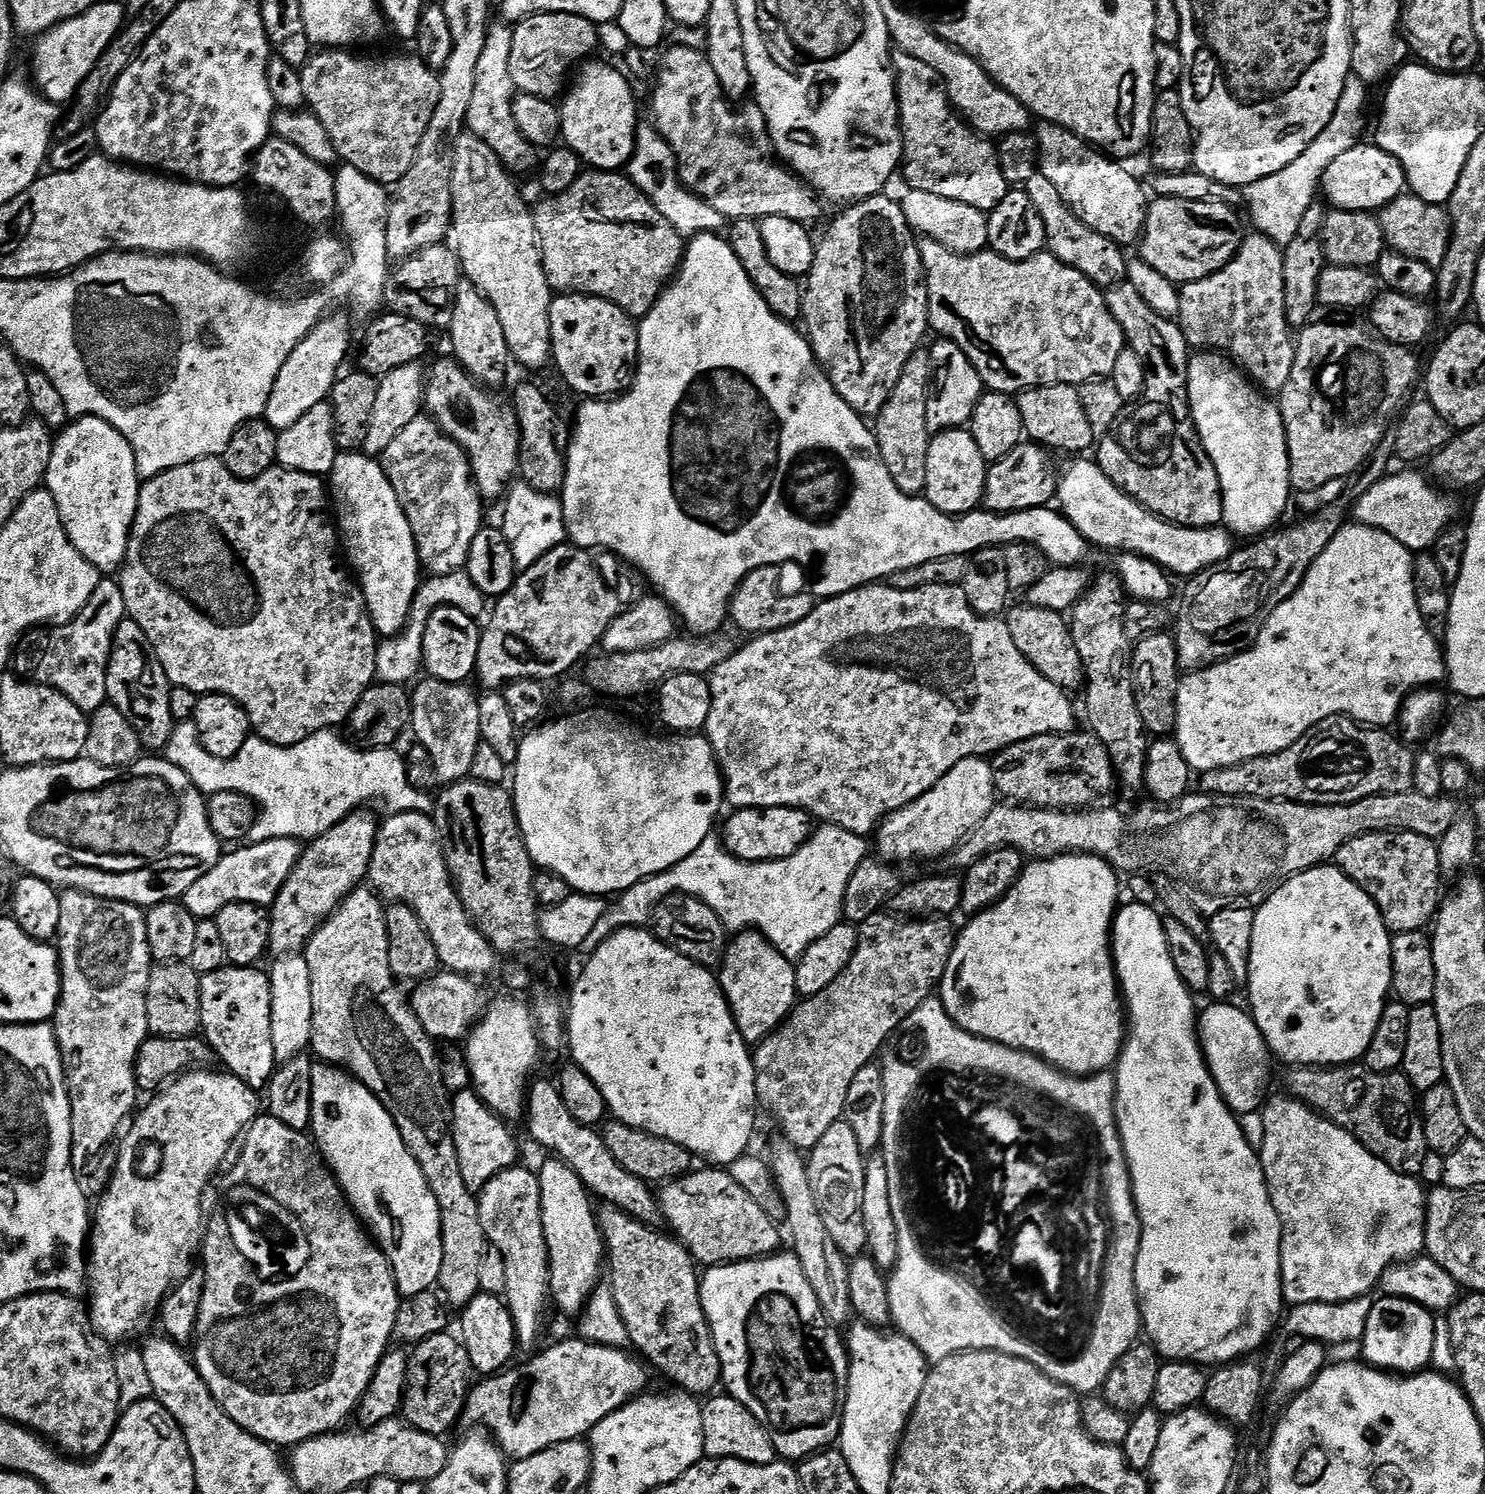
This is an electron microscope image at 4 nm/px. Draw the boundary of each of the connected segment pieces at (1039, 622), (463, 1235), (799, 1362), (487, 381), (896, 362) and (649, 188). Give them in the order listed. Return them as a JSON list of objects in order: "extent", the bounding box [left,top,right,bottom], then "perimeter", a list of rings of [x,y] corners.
[{"extent":[1006,602,1085,690],"perimeter":[[[1020,602],[1017,608],[1012,606],[1007,609],[1006,619],[1010,626],[1010,638],[1014,638],[1014,646],[1022,650],[1024,657],[1047,680],[1065,690],[1073,690],[1085,683],[1084,663],[1078,654],[1078,646],[1074,646],[1069,625],[1061,613]]]},{"extent":[302,886,486,1310],"perimeter":[[[357,886],[316,929],[302,952],[310,966],[310,998],[312,999],[312,1031],[314,1052],[321,1061],[339,1066],[365,1084],[380,1099],[382,1106],[394,1118],[402,1134],[402,1142],[410,1150],[414,1162],[422,1170],[440,1211],[442,1230],[442,1270],[438,1281],[443,1299],[453,1309],[463,1310],[481,1293],[478,1286],[478,1266],[486,1241],[478,1216],[477,1193],[466,1190],[458,1166],[458,1150],[454,1150],[451,1122],[450,1093],[443,1084],[439,1070],[435,1041],[418,1022],[412,1005],[396,989],[398,980],[390,968],[390,938],[387,934],[387,914],[381,897],[371,887]]]},{"extent":[700,1250,848,1462],"perimeter":[[[780,1250],[773,1255],[762,1256],[758,1260],[740,1260],[737,1264],[718,1264],[709,1267],[705,1272],[708,1273],[700,1276],[700,1301],[712,1331],[712,1341],[720,1359],[722,1384],[727,1395],[742,1402],[742,1406],[746,1406],[746,1410],[750,1410],[750,1414],[754,1414],[754,1418],[762,1422],[762,1426],[774,1442],[777,1457],[785,1461],[800,1462],[835,1445],[840,1434],[840,1423],[844,1417],[843,1402],[848,1393],[848,1353],[841,1337],[839,1340],[832,1333],[835,1331],[830,1327],[828,1319],[824,1317],[822,1306],[818,1306],[818,1298],[814,1298],[814,1290],[806,1280],[806,1274],[802,1274],[802,1262],[798,1262],[796,1253],[791,1250]]]},{"extent":[446,278,510,386],"perimeter":[[[467,278],[461,279],[456,291],[454,318],[446,329],[446,336],[452,339],[451,355],[481,384],[496,386],[492,384],[500,384],[507,378],[510,353],[498,310],[490,306],[488,299]]]},{"extent":[802,194,929,418],"perimeter":[[[888,194],[866,196],[849,203],[845,208],[848,209],[825,230],[824,237],[819,237],[814,262],[802,288],[804,294],[802,324],[805,324],[803,327],[806,329],[806,339],[812,345],[812,352],[816,355],[816,361],[827,374],[828,380],[834,386],[836,393],[861,416],[875,418],[880,415],[882,406],[886,406],[894,386],[898,386],[898,378],[902,378],[902,370],[906,370],[906,362],[910,362],[914,353],[921,351],[923,344],[920,343],[923,342],[924,335],[929,335],[928,287],[924,281],[924,267],[920,257],[918,236],[911,225],[908,224],[899,199],[891,200]]]},{"extent":[626,127,725,238],"perimeter":[[[641,127],[637,131],[636,148],[632,151],[632,159],[626,165],[626,172],[632,183],[639,186],[642,194],[650,198],[650,202],[654,202],[662,218],[666,218],[666,222],[670,222],[670,226],[674,226],[674,230],[678,230],[680,236],[691,238],[701,236],[704,232],[716,234],[725,227],[725,216],[708,205],[695,192],[690,192],[680,180],[675,154],[654,127]]]}]

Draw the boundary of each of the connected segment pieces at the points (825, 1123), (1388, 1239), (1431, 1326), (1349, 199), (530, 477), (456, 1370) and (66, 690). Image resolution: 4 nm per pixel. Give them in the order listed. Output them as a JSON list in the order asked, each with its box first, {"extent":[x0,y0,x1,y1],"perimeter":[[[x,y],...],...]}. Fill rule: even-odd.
[{"extent":[752,914,958,1150],"perimeter":[[[877,914],[871,916],[868,921],[859,925],[858,931],[860,933],[860,941],[858,942],[858,946],[854,950],[854,958],[850,958],[850,962],[846,966],[846,970],[842,970],[842,974],[838,974],[838,978],[834,978],[834,982],[830,982],[830,986],[826,986],[826,990],[822,990],[822,994],[814,994],[813,996],[801,999],[799,1003],[797,1003],[796,1007],[793,1008],[792,1013],[786,1017],[785,1020],[780,1024],[780,1027],[775,1028],[772,1033],[768,1035],[768,1037],[762,1041],[761,1044],[755,1045],[754,1051],[752,1052],[752,1065],[754,1066],[754,1070],[756,1071],[756,1094],[761,1105],[768,1104],[768,1108],[770,1111],[776,1115],[776,1120],[780,1123],[780,1128],[782,1131],[783,1139],[789,1140],[791,1144],[794,1145],[795,1148],[799,1148],[801,1150],[811,1150],[814,1146],[818,1146],[818,1141],[822,1139],[822,1134],[826,1134],[826,1130],[830,1130],[830,1126],[834,1126],[834,1122],[838,1122],[842,1119],[844,1114],[844,1107],[846,1106],[846,1094],[850,1090],[850,1082],[854,1082],[854,1077],[858,1074],[858,1070],[862,1070],[862,1066],[866,1066],[867,1064],[873,1063],[877,1059],[876,1055],[880,1052],[880,1047],[883,1046],[884,1043],[891,1041],[893,1037],[895,1037],[896,1031],[898,1031],[899,1026],[902,1022],[908,1021],[910,1018],[910,1014],[914,1014],[914,1010],[918,1010],[918,1006],[922,1006],[922,1002],[926,1002],[930,997],[939,989],[940,987],[940,979],[944,977],[944,971],[946,970],[946,962],[950,962],[950,954],[954,950],[954,946],[956,945],[956,938],[958,935],[957,929],[954,927],[952,929],[952,920],[948,918],[901,918],[895,914],[887,914],[888,916],[884,916],[885,914]]]},{"extent":[1260,1096,1426,1305],"perimeter":[[[1276,1096],[1265,1103],[1262,1111],[1266,1122],[1266,1138],[1262,1138],[1260,1165],[1266,1178],[1266,1186],[1270,1198],[1274,1202],[1274,1210],[1278,1210],[1278,1218],[1282,1222],[1282,1246],[1280,1247],[1280,1273],[1282,1274],[1282,1294],[1289,1305],[1302,1303],[1346,1303],[1348,1300],[1367,1297],[1380,1283],[1383,1272],[1397,1262],[1405,1262],[1419,1257],[1425,1251],[1424,1244],[1424,1205],[1426,1203],[1426,1188],[1417,1177],[1407,1176],[1395,1172],[1386,1162],[1382,1162],[1358,1138],[1329,1120],[1327,1116],[1320,1115],[1315,1108],[1303,1100],[1292,1096]]]},{"extent":[1363,1295,1436,1374],"perimeter":[[[1381,1295],[1366,1319],[1363,1359],[1374,1368],[1393,1374],[1415,1374],[1429,1367],[1436,1352],[1436,1320],[1423,1303]]]},{"extent":[1322,142,1408,213],"perimeter":[[[1361,142],[1346,154],[1334,159],[1322,177],[1322,196],[1332,203],[1333,209],[1342,212],[1371,212],[1379,213],[1388,203],[1406,192],[1408,179],[1404,167],[1398,158],[1394,158],[1386,150],[1382,150],[1375,143]]]},{"extent":[512,382,570,493],"perimeter":[[[522,382],[514,390],[512,405],[519,419],[520,450],[518,472],[521,479],[536,491],[557,493],[564,487],[567,468],[568,441],[570,430],[562,420],[543,390],[530,383]]]},{"extent":[401,1332,474,1437],"perimeter":[[[450,1332],[430,1336],[415,1345],[408,1356],[408,1387],[401,1405],[402,1418],[408,1424],[426,1434],[434,1434],[438,1437],[445,1437],[446,1432],[453,1428],[454,1424],[461,1421],[464,1413],[464,1404],[470,1391],[472,1382],[470,1376],[474,1374],[469,1352],[466,1350],[463,1341]]]},{"extent":[34,578,126,714],"perimeter":[[[112,578],[101,579],[94,594],[90,594],[90,602],[86,602],[81,612],[84,616],[76,621],[78,634],[82,636],[75,639],[76,650],[69,650],[71,641],[64,639],[64,632],[60,632],[60,638],[52,644],[39,674],[34,678],[37,683],[70,698],[86,714],[91,714],[107,701],[107,666],[111,660],[112,644],[115,642],[115,631],[126,618],[126,602],[119,583]],[[85,634],[86,638],[82,638]]]}]

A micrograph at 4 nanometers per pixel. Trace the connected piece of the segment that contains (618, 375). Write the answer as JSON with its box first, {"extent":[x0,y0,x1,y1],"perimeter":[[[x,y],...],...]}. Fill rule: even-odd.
{"extent":[550,294,640,398],"perimeter":[[[560,294],[550,306],[552,360],[560,376],[580,398],[615,398],[632,386],[640,347],[633,317],[597,296]]]}

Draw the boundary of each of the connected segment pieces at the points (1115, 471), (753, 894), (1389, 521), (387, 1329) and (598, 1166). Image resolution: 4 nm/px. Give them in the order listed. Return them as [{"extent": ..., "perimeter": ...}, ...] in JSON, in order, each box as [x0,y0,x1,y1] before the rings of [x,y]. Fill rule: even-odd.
[{"extent":[1095,282,1224,528],"perimeter":[[[1127,282],[1107,289],[1104,301],[1110,314],[1114,314],[1114,322],[1122,326],[1125,341],[1134,350],[1134,354],[1142,358],[1142,366],[1146,366],[1146,382],[1138,399],[1125,411],[1120,423],[1105,436],[1099,437],[1095,463],[1099,464],[1106,478],[1114,482],[1114,486],[1171,524],[1181,524],[1183,528],[1214,528],[1223,525],[1224,496],[1220,492],[1218,470],[1214,470],[1214,462],[1210,462],[1200,436],[1196,433],[1196,423],[1192,421],[1188,401],[1190,345],[1183,330],[1175,319],[1156,313],[1138,294],[1138,290]]]},{"extent":[579,824,870,958],"perimeter":[[[835,824],[819,825],[813,831],[811,838],[790,858],[767,860],[765,863],[754,864],[749,864],[747,860],[740,860],[737,856],[729,854],[723,839],[719,835],[713,834],[706,837],[702,846],[698,846],[698,850],[694,850],[694,854],[682,858],[682,862],[678,862],[667,868],[666,871],[646,878],[642,882],[630,886],[625,892],[619,893],[611,901],[613,904],[609,903],[605,907],[602,919],[594,926],[592,933],[586,937],[586,942],[582,942],[579,951],[591,954],[598,950],[598,946],[602,946],[602,942],[606,942],[620,929],[647,925],[655,908],[665,898],[676,893],[684,893],[701,900],[711,910],[714,910],[728,930],[755,929],[762,933],[783,956],[799,958],[815,940],[822,938],[822,934],[826,934],[834,925],[841,923],[844,915],[846,886],[850,886],[850,878],[854,878],[854,871],[858,870],[861,862],[869,859],[869,856],[870,844],[865,837]]]},{"extent":[1355,472,1457,554],"perimeter":[[[1394,472],[1370,486],[1370,490],[1356,500],[1355,523],[1381,528],[1402,542],[1402,546],[1406,546],[1413,554],[1427,552],[1436,543],[1440,533],[1457,519],[1456,504],[1447,496],[1449,493],[1437,487],[1425,473],[1424,477],[1420,472]]]},{"extent":[194,1114,402,1446],"perimeter":[[[260,1114],[245,1131],[243,1144],[240,1161],[229,1170],[228,1177],[224,1180],[224,1205],[220,1208],[220,1236],[224,1240],[215,1240],[212,1234],[208,1234],[202,1245],[202,1271],[206,1286],[198,1310],[194,1363],[210,1394],[214,1394],[222,1410],[230,1418],[234,1418],[238,1426],[242,1426],[259,1440],[265,1440],[267,1444],[295,1446],[313,1440],[315,1436],[327,1436],[328,1433],[337,1431],[343,1425],[340,1423],[357,1411],[360,1400],[374,1378],[376,1368],[393,1343],[392,1331],[402,1297],[384,1252],[366,1231],[360,1217],[352,1211],[340,1183],[332,1175],[332,1169],[325,1163],[311,1135],[290,1129],[271,1114]]]},{"extent":[526,1080,661,1226],"perimeter":[[[548,1080],[531,1081],[526,1097],[526,1121],[528,1132],[548,1151],[555,1154],[572,1168],[574,1174],[597,1201],[613,1204],[630,1214],[639,1224],[656,1226],[661,1223],[660,1201],[650,1184],[642,1178],[635,1177],[618,1164],[617,1158],[610,1154],[603,1135],[595,1127],[578,1122],[566,1110],[562,1094],[555,1083]]]}]

